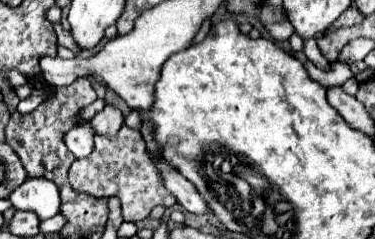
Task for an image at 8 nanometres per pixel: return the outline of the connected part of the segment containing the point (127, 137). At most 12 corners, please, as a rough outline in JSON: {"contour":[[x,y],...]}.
{"contour":[[138,131],[96,137],[68,172],[79,193],[118,195],[124,221],[176,205]]}

